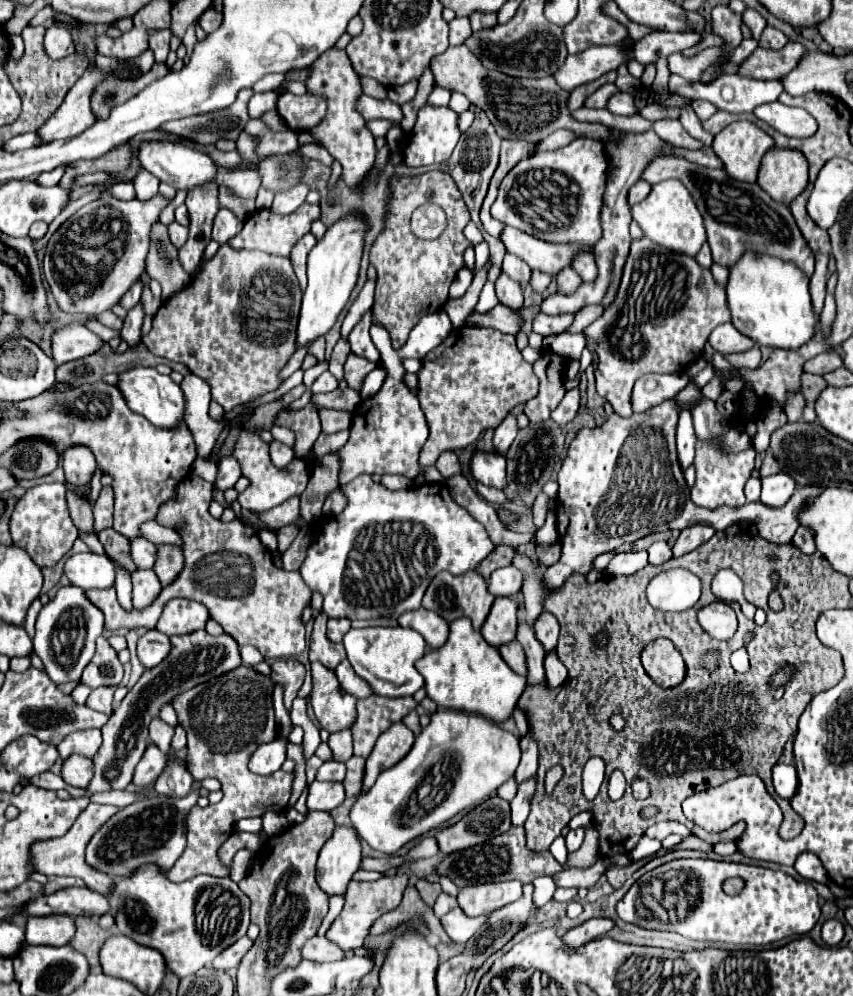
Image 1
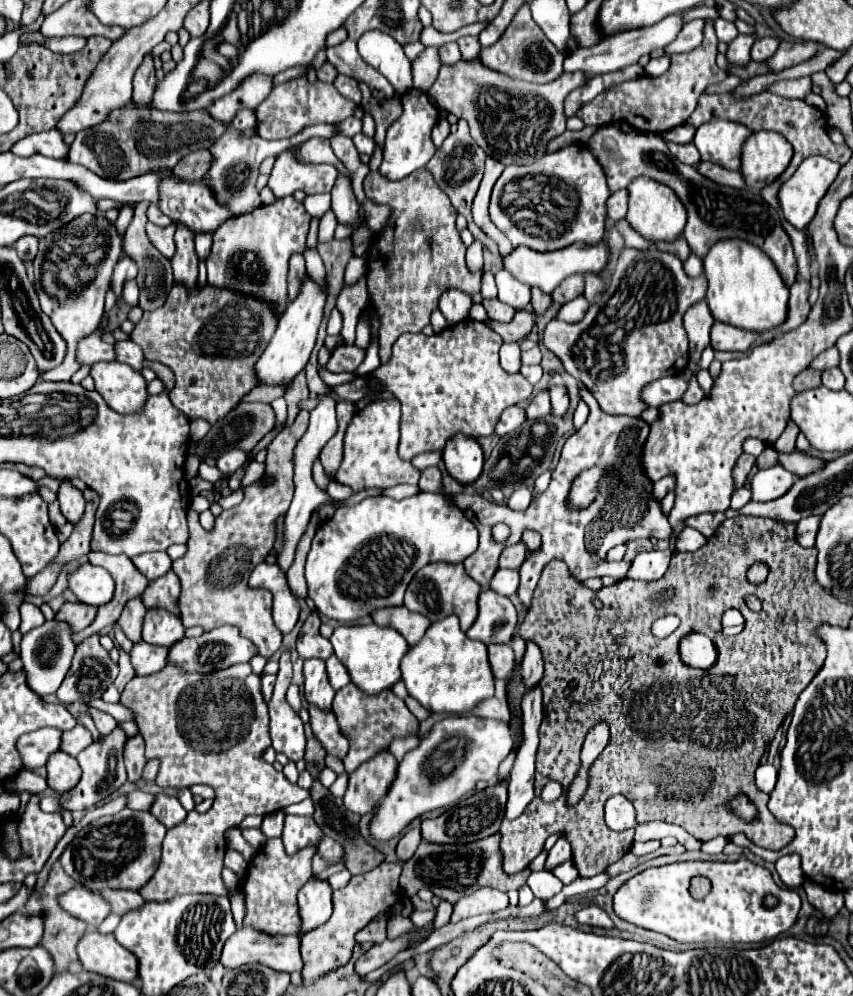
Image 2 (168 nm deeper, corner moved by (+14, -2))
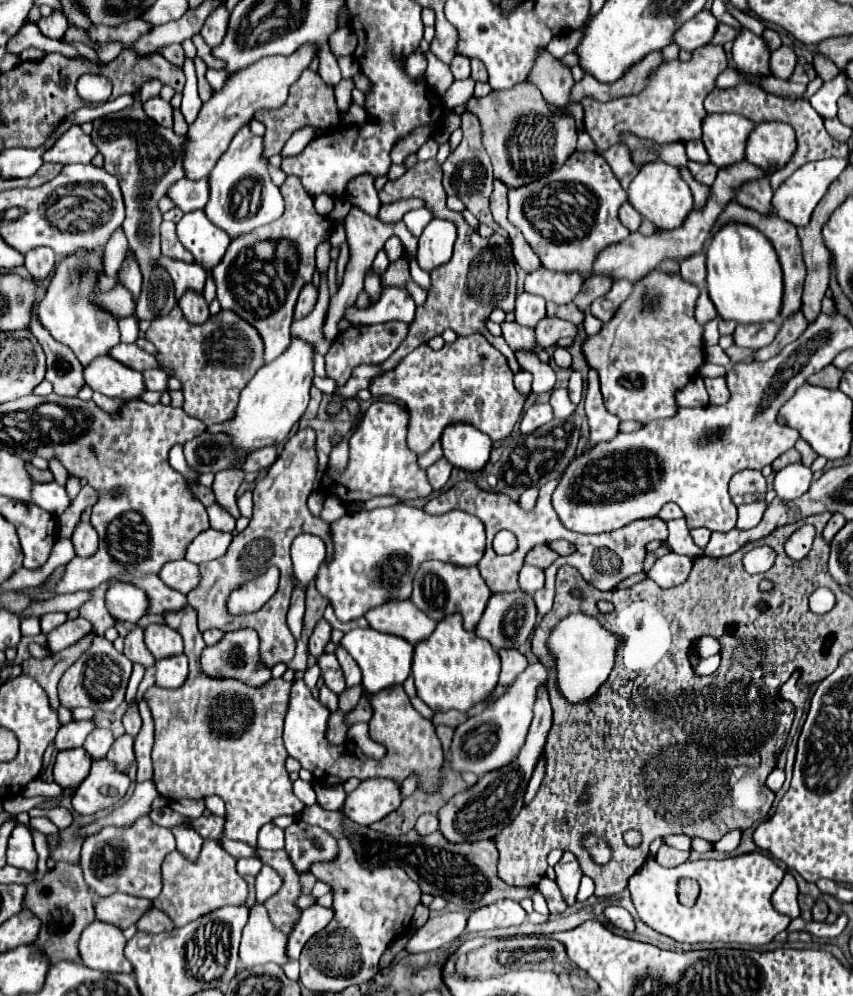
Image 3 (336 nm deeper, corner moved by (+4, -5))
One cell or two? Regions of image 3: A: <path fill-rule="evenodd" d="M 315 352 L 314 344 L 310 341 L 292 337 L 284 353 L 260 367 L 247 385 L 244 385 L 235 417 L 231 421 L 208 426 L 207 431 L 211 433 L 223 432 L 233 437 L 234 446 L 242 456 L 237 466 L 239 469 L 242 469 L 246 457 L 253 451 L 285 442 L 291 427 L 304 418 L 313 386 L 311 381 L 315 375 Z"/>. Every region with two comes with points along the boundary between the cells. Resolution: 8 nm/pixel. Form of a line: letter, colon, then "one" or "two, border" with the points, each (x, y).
A: one

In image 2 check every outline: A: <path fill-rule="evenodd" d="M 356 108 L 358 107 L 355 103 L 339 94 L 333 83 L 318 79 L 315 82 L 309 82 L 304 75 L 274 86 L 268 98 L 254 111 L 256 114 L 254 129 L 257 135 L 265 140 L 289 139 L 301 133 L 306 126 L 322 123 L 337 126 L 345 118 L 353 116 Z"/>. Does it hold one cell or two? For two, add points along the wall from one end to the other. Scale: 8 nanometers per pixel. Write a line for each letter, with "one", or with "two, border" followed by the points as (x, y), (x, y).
A: one

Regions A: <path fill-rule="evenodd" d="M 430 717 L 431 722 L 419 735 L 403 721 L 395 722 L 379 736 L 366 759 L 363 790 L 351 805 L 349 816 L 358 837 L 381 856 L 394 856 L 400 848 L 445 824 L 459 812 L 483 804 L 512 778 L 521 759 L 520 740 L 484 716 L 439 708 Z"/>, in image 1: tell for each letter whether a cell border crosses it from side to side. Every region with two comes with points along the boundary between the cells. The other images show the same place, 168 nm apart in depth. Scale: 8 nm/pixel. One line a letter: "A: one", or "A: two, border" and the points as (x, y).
A: two, border (416, 735), (409, 751), (395, 763), (386, 767), (375, 778), (373, 783), (363, 790)

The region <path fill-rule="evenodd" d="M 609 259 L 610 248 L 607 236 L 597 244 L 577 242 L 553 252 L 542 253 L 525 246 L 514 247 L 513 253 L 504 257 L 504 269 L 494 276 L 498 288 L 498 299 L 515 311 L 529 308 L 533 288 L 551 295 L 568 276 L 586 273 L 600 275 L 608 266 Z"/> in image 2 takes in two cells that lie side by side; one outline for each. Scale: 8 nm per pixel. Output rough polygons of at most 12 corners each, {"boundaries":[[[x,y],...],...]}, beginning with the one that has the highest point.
{"boundaries":[[[606,236],[542,253],[514,247],[504,270],[551,295],[568,276],[600,275]],[[504,269],[494,276],[498,299],[529,308],[532,288]]]}

